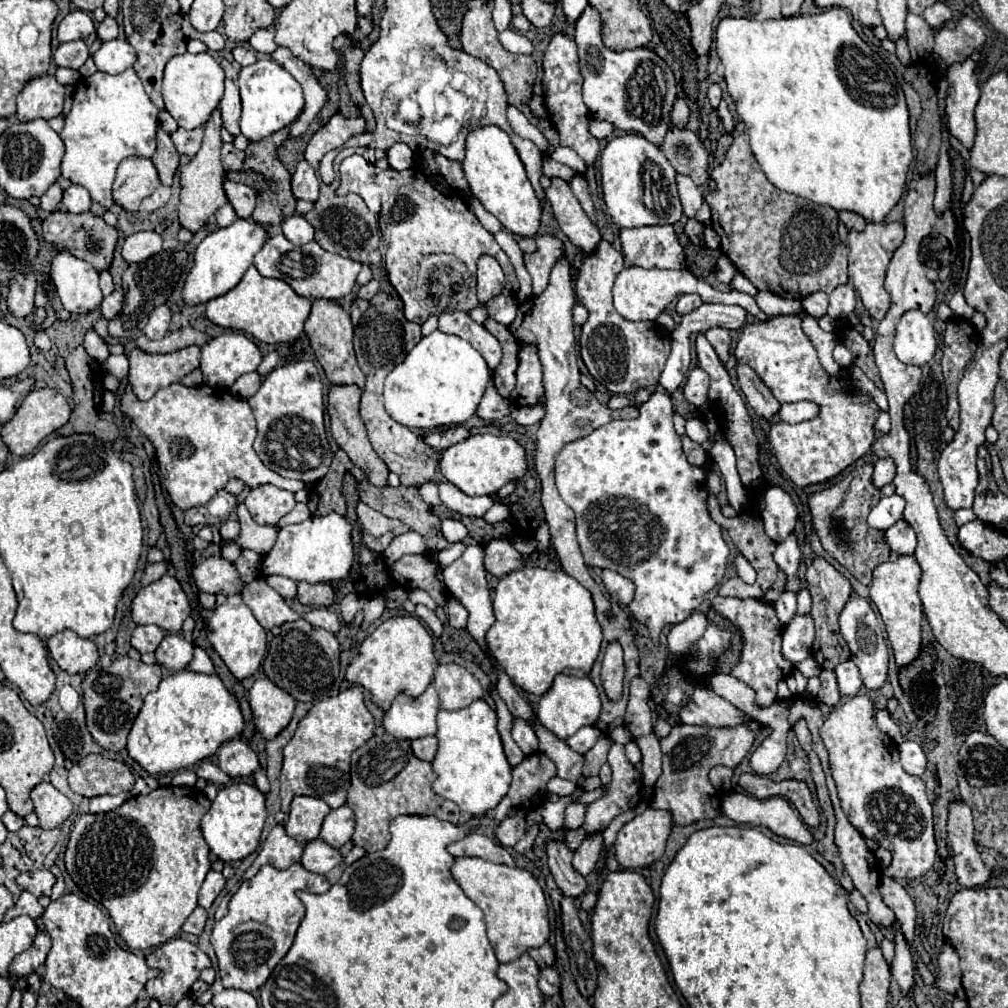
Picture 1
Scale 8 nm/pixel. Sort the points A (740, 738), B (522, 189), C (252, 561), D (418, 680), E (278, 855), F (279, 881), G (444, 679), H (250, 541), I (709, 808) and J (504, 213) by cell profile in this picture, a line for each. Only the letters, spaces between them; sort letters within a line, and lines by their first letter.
A I
B J
C
D
E
F
G
H

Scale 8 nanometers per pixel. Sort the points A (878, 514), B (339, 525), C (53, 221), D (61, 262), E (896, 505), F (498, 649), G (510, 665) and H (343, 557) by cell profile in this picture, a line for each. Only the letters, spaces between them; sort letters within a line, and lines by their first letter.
A E
B H
C
D
F G

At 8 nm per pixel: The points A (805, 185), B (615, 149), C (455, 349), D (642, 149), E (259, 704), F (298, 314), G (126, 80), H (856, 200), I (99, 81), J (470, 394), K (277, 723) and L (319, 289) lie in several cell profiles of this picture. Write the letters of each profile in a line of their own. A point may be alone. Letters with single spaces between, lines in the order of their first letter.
A H
B D
C J
E K
F
G I
L

